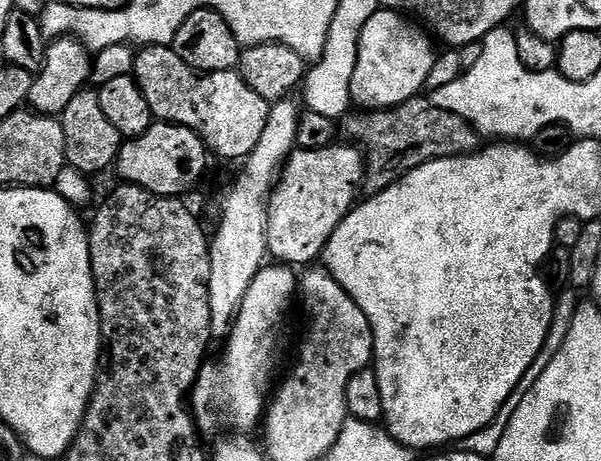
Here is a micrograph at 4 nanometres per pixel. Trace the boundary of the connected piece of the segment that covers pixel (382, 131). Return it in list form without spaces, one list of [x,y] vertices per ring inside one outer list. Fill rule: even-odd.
[[[418,94],[394,108],[357,110],[344,117],[348,139],[361,149],[365,158],[363,192],[366,197],[378,196],[402,176],[427,162],[467,156],[482,147],[482,133],[459,118],[459,114],[451,114],[451,110],[443,110],[435,106],[431,98],[424,100],[423,97]]]

